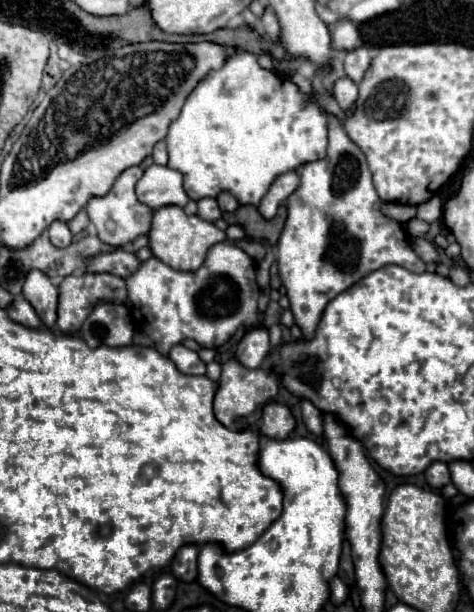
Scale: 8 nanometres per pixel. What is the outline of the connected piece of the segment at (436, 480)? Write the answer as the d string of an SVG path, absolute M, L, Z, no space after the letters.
M441 461L429 465L429 469L425 471L425 479L427 479L427 483L429 483L433 489L441 489L441 487L445 487L445 485L451 483L449 469L447 469L447 465L441 463Z

